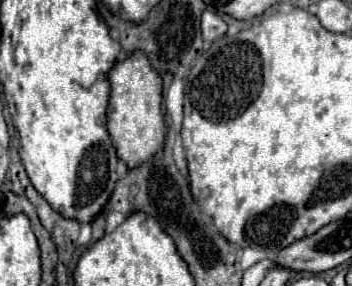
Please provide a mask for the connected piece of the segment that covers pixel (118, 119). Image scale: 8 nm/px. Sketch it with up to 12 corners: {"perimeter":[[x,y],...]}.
{"perimeter":[[144,53],[108,73],[108,131],[128,167],[164,141],[162,79]]}

